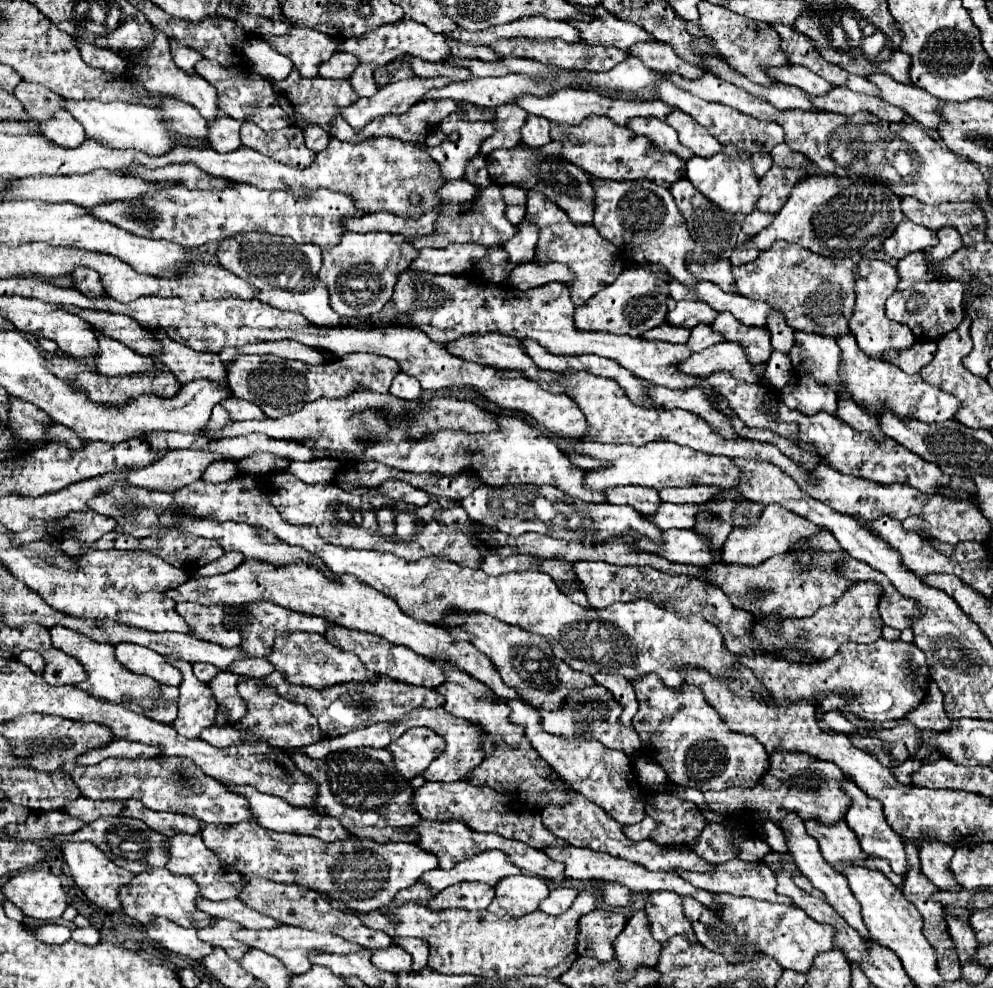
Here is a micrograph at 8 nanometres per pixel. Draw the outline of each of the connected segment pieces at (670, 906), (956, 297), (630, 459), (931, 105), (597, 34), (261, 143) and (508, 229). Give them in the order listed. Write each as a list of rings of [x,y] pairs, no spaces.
[[[654,892],[648,896],[646,914],[650,920],[650,930],[654,940],[662,946],[668,944],[672,936],[684,936],[690,944],[698,944],[694,938],[692,922],[684,916],[682,898],[672,892]]]
[[[958,280],[918,282],[916,286],[902,290],[902,292],[898,290],[888,298],[886,316],[890,320],[906,324],[912,330],[912,334],[916,336],[916,340],[920,340],[920,342],[934,340],[936,342],[960,326],[960,322],[964,318],[962,294],[964,294],[964,284]]]
[[[576,442],[576,452],[610,464],[608,468],[586,472],[584,486],[590,490],[606,490],[612,486],[646,486],[646,488],[662,490],[662,488],[670,488],[670,486],[696,486],[696,484],[734,488],[740,478],[740,470],[734,466],[734,462],[730,458],[696,452],[696,450],[682,448],[672,442],[662,442],[662,444],[652,442],[646,446]]]
[[[872,74],[866,76],[866,80],[872,80],[872,84],[876,84],[876,88],[880,90],[880,98],[884,102],[904,110],[924,128],[938,128],[942,124],[942,118],[936,114],[940,100],[930,96],[928,92],[910,84],[900,84],[888,78],[886,74]]]
[[[584,6],[584,12],[596,12],[596,20],[580,22],[580,24],[576,24],[574,20],[566,20],[566,22],[572,24],[580,32],[580,38],[586,44],[616,46],[624,52],[630,52],[632,44],[652,40],[648,36],[648,32],[644,32],[640,26],[626,24],[626,20],[620,20],[620,18],[612,16],[602,6],[592,6],[592,8]]]
[[[244,122],[240,128],[240,140],[244,146],[294,168],[306,168],[316,158],[316,152],[304,146],[304,134],[296,126],[264,132],[260,126]]]
[[[490,184],[486,190],[482,190],[482,196],[464,202],[464,204],[442,204],[440,206],[440,218],[436,222],[436,232],[430,236],[416,236],[412,238],[412,244],[416,248],[444,248],[448,244],[482,244],[482,246],[500,246],[506,240],[510,240],[516,234],[516,226],[510,224],[504,216],[504,200],[500,196],[500,190],[496,184]]]

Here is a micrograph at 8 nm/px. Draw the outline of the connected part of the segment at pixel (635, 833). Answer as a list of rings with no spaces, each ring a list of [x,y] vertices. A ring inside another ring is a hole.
[[[646,816],[640,824],[624,826],[622,832],[624,832],[624,836],[626,836],[628,840],[632,840],[632,842],[640,842],[640,840],[648,840],[650,832],[654,830],[654,826],[656,826],[656,822],[654,822],[650,816]]]

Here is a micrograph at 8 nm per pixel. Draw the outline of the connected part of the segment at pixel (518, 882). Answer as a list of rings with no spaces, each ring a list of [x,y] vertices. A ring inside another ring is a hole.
[[[508,876],[496,884],[496,896],[488,910],[496,916],[520,918],[538,910],[538,904],[548,896],[548,886],[544,878],[536,876]]]

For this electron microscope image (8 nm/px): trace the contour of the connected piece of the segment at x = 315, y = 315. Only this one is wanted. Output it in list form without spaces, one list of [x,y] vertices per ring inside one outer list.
[[[250,232],[222,240],[216,256],[222,268],[234,272],[258,288],[258,300],[264,300],[266,304],[272,304],[280,310],[300,312],[318,326],[340,326],[340,316],[328,304],[328,288],[324,288],[324,282],[318,278],[322,264],[322,250],[318,246],[298,244],[282,236]]]

